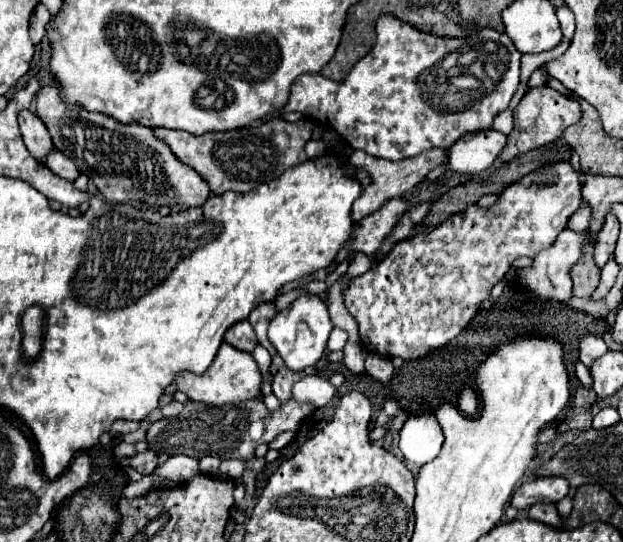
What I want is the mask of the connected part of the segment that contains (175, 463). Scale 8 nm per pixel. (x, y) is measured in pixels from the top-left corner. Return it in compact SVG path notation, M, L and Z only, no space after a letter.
M171 456L167 462L155 468L155 478L159 482L163 480L173 480L173 482L187 482L199 472L199 460L189 458L189 456Z

